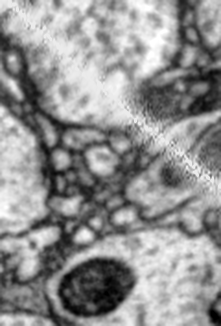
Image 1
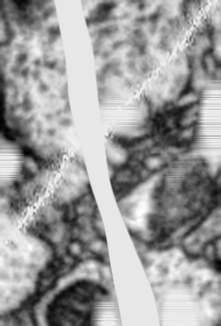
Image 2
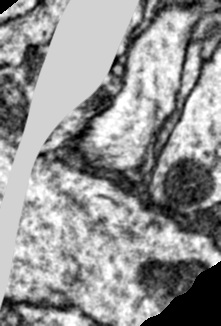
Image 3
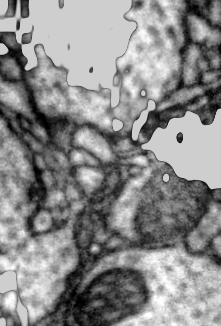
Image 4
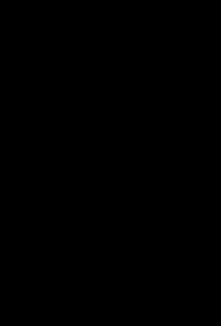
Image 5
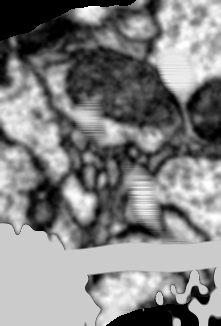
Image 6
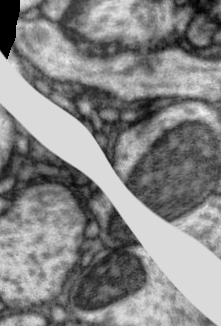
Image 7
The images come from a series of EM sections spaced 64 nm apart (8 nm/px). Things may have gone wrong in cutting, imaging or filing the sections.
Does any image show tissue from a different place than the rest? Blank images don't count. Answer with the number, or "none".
3

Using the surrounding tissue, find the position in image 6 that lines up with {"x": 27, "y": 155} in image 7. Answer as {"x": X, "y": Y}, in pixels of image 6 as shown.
{"x": 122, "y": 221}

